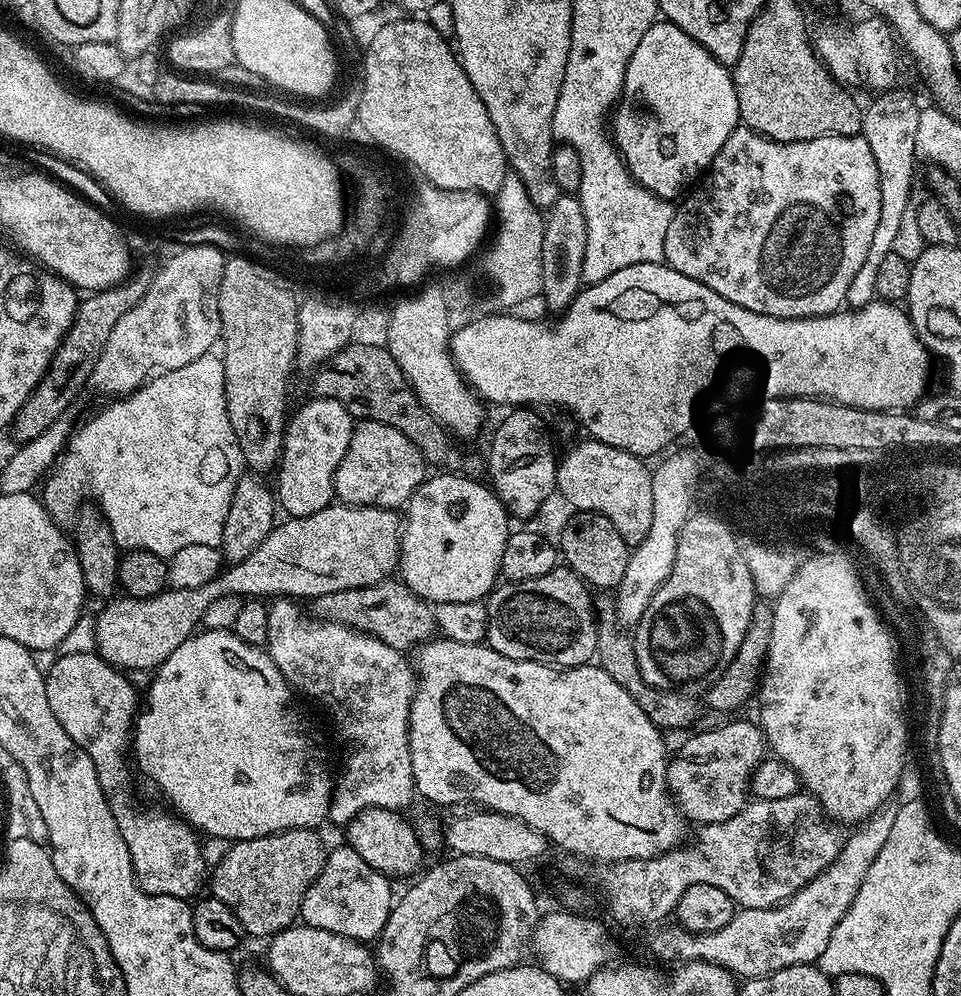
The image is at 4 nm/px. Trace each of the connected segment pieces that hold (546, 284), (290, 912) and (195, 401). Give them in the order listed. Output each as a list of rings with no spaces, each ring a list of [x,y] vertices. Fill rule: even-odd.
[[[561,193],[546,210],[542,240],[542,278],[540,296],[552,314],[567,311],[582,287],[582,261],[586,252],[586,220],[579,197]]]
[[[291,828],[269,836],[235,841],[229,853],[211,869],[211,895],[234,910],[249,937],[271,938],[297,923],[306,890],[310,890],[314,878],[322,874],[326,847],[318,833],[316,828]]]
[[[207,354],[194,359],[176,370],[161,372],[153,375],[147,383],[136,391],[113,399],[101,412],[96,412],[84,425],[73,431],[67,448],[59,456],[59,460],[51,467],[43,481],[44,493],[42,499],[44,507],[52,515],[52,519],[61,526],[68,526],[76,519],[76,513],[85,503],[84,495],[89,492],[93,496],[95,507],[100,509],[108,519],[110,530],[114,534],[116,547],[121,550],[143,550],[161,558],[170,558],[178,554],[186,546],[214,546],[219,548],[222,542],[222,526],[226,526],[226,510],[230,510],[230,498],[234,498],[234,486],[242,475],[242,461],[240,448],[234,438],[234,430],[230,426],[230,418],[226,414],[226,394],[224,393],[224,362],[219,355]]]

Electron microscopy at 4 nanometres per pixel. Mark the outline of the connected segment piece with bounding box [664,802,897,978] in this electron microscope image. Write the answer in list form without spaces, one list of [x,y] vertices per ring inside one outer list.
[[[889,802],[874,810],[855,829],[852,837],[843,841],[838,858],[822,874],[815,876],[802,890],[795,892],[782,904],[772,908],[740,908],[722,930],[710,934],[688,932],[679,926],[664,926],[664,962],[696,962],[715,964],[737,978],[769,976],[795,964],[815,964],[834,934],[834,926],[842,922],[842,914],[850,910],[862,878],[870,862],[882,850],[890,829],[894,827],[897,805]]]

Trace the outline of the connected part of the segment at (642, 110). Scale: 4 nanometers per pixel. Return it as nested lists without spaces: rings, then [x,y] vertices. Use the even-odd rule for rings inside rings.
[[[661,19],[652,24],[646,34],[642,34],[642,42],[638,42],[637,48],[632,51],[620,99],[611,113],[611,120],[610,136],[624,157],[629,174],[638,181],[641,188],[650,190],[663,200],[675,201],[697,177],[707,172],[718,150],[722,150],[726,138],[730,138],[732,131],[740,124],[738,94],[732,73],[703,46],[694,42],[686,30]]]

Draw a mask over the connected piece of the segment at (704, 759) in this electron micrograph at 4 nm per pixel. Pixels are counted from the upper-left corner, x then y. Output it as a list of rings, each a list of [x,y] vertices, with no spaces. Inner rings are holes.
[[[732,720],[729,724],[720,724],[717,728],[708,728],[705,732],[693,731],[688,741],[681,746],[668,762],[668,790],[672,793],[677,808],[685,821],[696,823],[696,826],[726,822],[726,818],[734,818],[738,810],[749,803],[748,783],[758,765],[766,759],[766,741],[759,723],[748,720]]]

